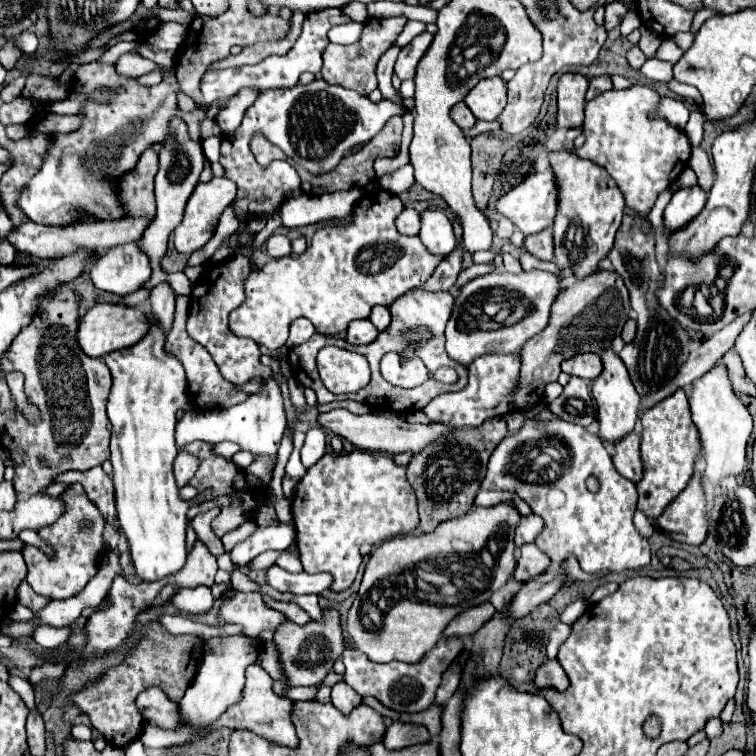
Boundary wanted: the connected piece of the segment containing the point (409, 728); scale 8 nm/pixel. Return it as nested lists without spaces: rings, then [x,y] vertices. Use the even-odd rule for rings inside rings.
[[[393,722],[391,726],[387,726],[387,732],[383,734],[383,744],[385,744],[385,748],[391,748],[391,750],[407,748],[411,744],[417,744],[417,742],[421,744],[427,740],[429,740],[429,732],[421,724]]]

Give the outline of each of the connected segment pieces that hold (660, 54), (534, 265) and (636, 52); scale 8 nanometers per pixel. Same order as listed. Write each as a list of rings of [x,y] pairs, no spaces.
[[[665,38],[665,40],[661,42],[661,46],[659,46],[659,50],[655,52],[655,58],[663,60],[663,62],[671,62],[671,64],[675,64],[677,58],[679,58],[681,54],[683,54],[683,50],[677,48],[677,44],[675,44],[671,38]]]
[[[523,252],[523,256],[521,256],[521,266],[523,266],[523,270],[547,270],[547,272],[551,272],[551,274],[559,274],[559,268],[553,264],[553,262],[541,262],[539,258],[535,258],[535,256],[531,256],[529,252]]]
[[[631,46],[631,50],[627,52],[627,60],[629,60],[629,64],[631,64],[635,70],[639,70],[639,68],[643,66],[643,62],[647,60],[647,56],[639,50],[639,46]]]

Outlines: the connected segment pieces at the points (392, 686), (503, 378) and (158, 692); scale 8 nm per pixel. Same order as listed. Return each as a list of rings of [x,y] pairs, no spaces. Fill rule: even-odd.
[[[441,638],[439,644],[427,652],[427,656],[417,664],[405,664],[405,662],[389,662],[389,664],[375,664],[363,652],[346,646],[341,655],[345,665],[344,681],[361,696],[375,696],[385,706],[397,710],[397,712],[421,712],[427,710],[435,702],[435,692],[441,684],[441,676],[447,670],[447,666],[457,658],[457,654],[463,650],[461,638]]]
[[[487,354],[479,356],[469,364],[469,382],[459,392],[445,392],[435,396],[425,408],[423,414],[431,422],[443,422],[447,426],[481,426],[487,418],[503,416],[511,410],[509,392],[515,386],[519,376],[519,354]]]
[[[147,688],[145,692],[141,692],[137,696],[135,704],[141,710],[145,722],[151,726],[157,726],[163,730],[173,730],[183,724],[179,720],[177,702],[171,702],[161,688]]]

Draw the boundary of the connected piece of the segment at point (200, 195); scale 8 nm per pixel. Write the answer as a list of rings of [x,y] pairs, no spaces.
[[[213,178],[209,182],[199,182],[195,186],[189,202],[187,202],[183,222],[175,228],[175,248],[177,248],[177,252],[191,254],[191,252],[203,248],[209,242],[209,238],[215,234],[219,216],[231,204],[233,198],[235,198],[235,184],[231,184],[231,180],[227,180],[227,178]]]

